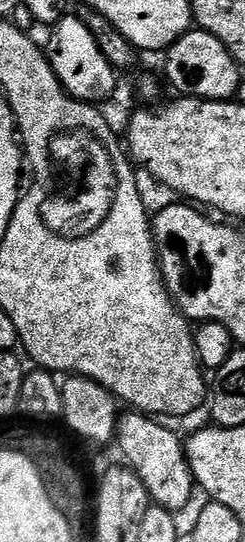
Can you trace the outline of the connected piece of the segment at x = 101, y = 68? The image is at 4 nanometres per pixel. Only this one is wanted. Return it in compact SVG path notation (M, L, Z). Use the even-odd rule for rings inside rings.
M67 16L59 20L48 31L49 43L44 43L43 49L49 59L55 76L61 82L61 87L80 102L102 104L117 90L118 71L107 64L107 56L99 52L99 44L95 44L95 36L87 32L87 24L75 16Z

